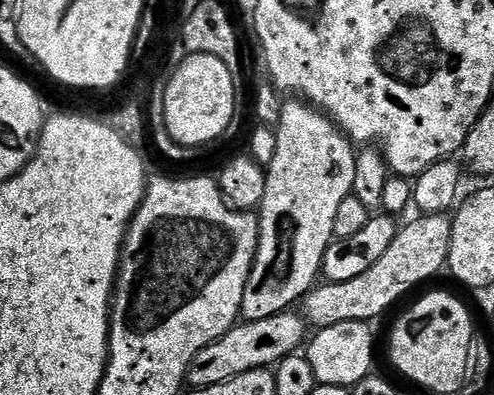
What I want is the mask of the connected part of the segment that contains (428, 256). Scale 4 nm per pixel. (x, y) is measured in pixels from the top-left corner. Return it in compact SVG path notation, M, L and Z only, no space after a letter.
M423 213L415 222L403 225L388 252L384 252L368 272L352 280L315 285L300 303L305 321L314 328L345 322L373 323L373 318L380 317L389 306L396 305L413 286L436 277L441 270L443 273L450 256L451 225L451 219L445 213Z

